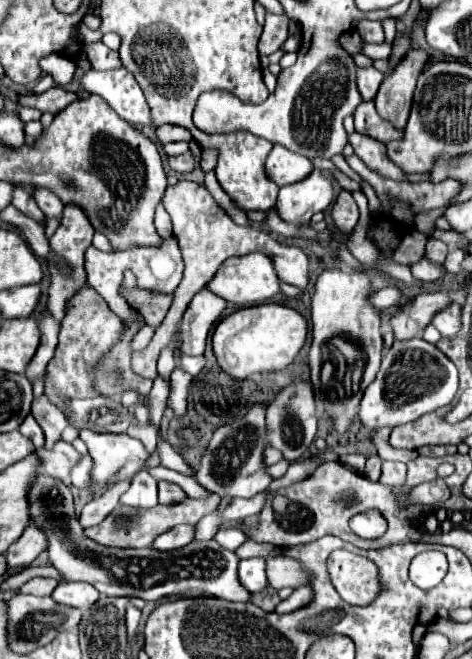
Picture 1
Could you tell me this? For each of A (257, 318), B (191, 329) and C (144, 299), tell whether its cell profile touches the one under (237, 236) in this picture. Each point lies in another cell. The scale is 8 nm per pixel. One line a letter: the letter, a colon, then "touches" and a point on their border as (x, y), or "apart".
A: apart
B: touches (188, 306)
C: touches (167, 311)

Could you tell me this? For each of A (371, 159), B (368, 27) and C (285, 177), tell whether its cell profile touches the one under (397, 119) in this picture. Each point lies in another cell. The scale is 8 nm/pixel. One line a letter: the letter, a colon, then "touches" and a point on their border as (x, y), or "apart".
A: apart
B: apart
C: apart

